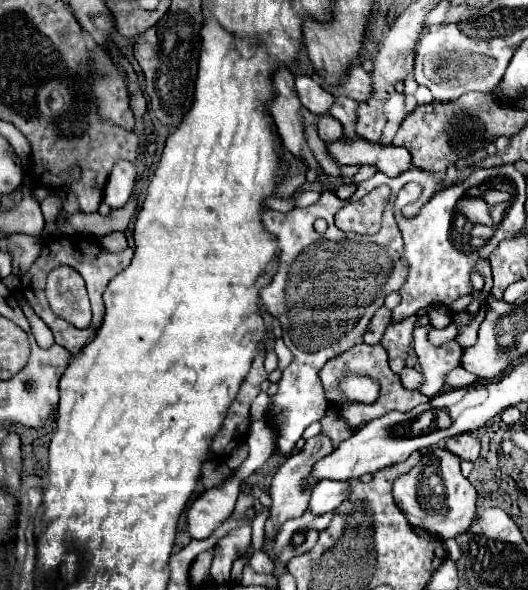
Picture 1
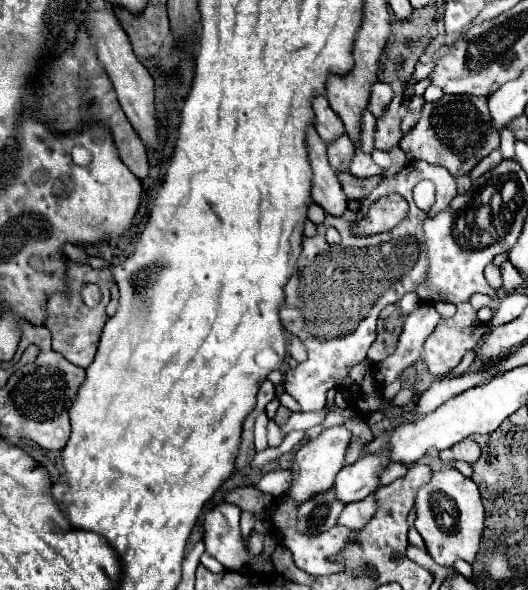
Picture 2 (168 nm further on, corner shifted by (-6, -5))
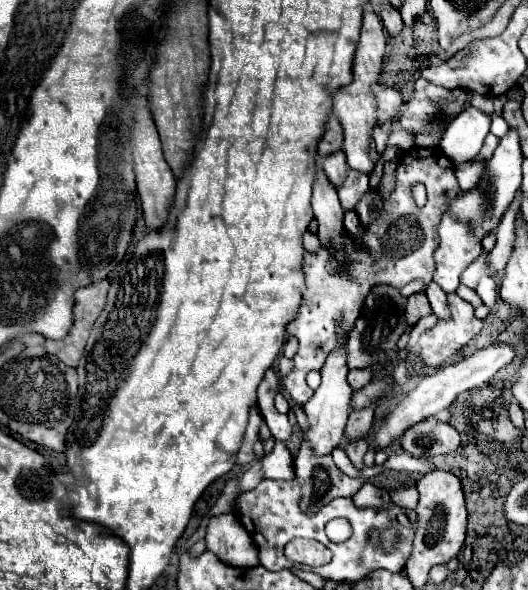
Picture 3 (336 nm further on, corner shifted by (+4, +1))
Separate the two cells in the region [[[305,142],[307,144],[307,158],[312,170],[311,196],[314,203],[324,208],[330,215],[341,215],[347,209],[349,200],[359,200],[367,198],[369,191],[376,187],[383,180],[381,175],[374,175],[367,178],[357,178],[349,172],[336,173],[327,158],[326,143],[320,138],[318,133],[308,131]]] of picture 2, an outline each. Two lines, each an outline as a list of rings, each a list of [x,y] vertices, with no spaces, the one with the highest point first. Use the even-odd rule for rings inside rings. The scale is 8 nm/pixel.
[[[308,131],[305,142],[312,170],[312,200],[330,215],[343,214],[347,209],[349,198],[346,197],[337,173],[329,163],[326,143],[314,131]]]
[[[338,172],[338,181],[344,189],[344,193],[349,200],[359,200],[367,198],[369,196],[369,191],[376,187],[383,180],[381,175],[374,175],[367,178],[357,178],[349,172]]]

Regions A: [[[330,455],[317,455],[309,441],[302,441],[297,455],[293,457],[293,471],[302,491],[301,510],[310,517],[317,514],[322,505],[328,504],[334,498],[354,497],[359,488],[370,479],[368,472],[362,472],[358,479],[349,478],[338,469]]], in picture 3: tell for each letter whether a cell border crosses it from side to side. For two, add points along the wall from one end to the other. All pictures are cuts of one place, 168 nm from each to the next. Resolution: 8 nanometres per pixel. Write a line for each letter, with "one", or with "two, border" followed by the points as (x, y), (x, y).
A: one

